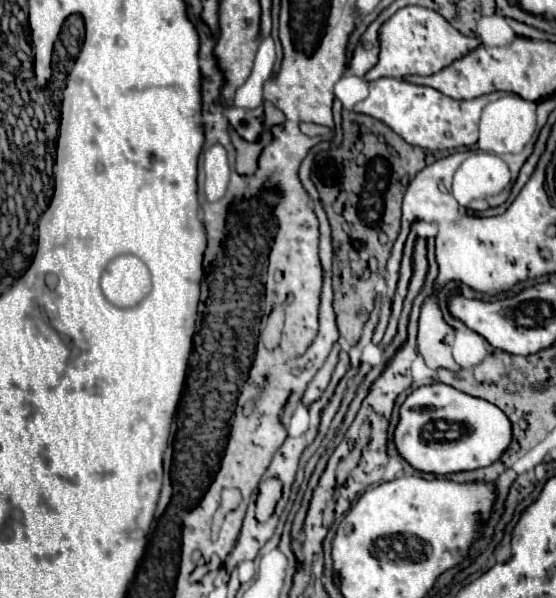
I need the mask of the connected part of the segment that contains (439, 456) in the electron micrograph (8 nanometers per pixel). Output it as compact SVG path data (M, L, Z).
M439 382L421 386L405 398L393 432L399 456L415 470L427 474L453 474L487 467L501 457L511 440L511 422L495 404Z

